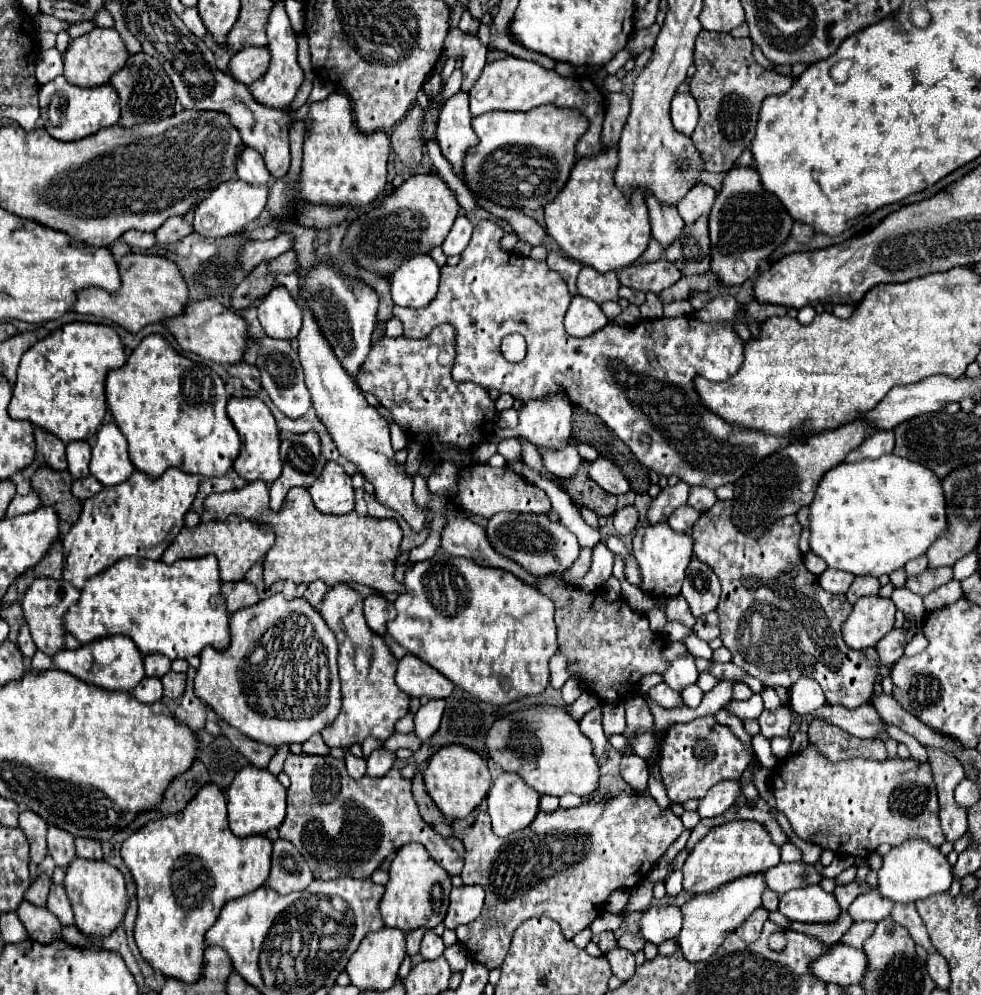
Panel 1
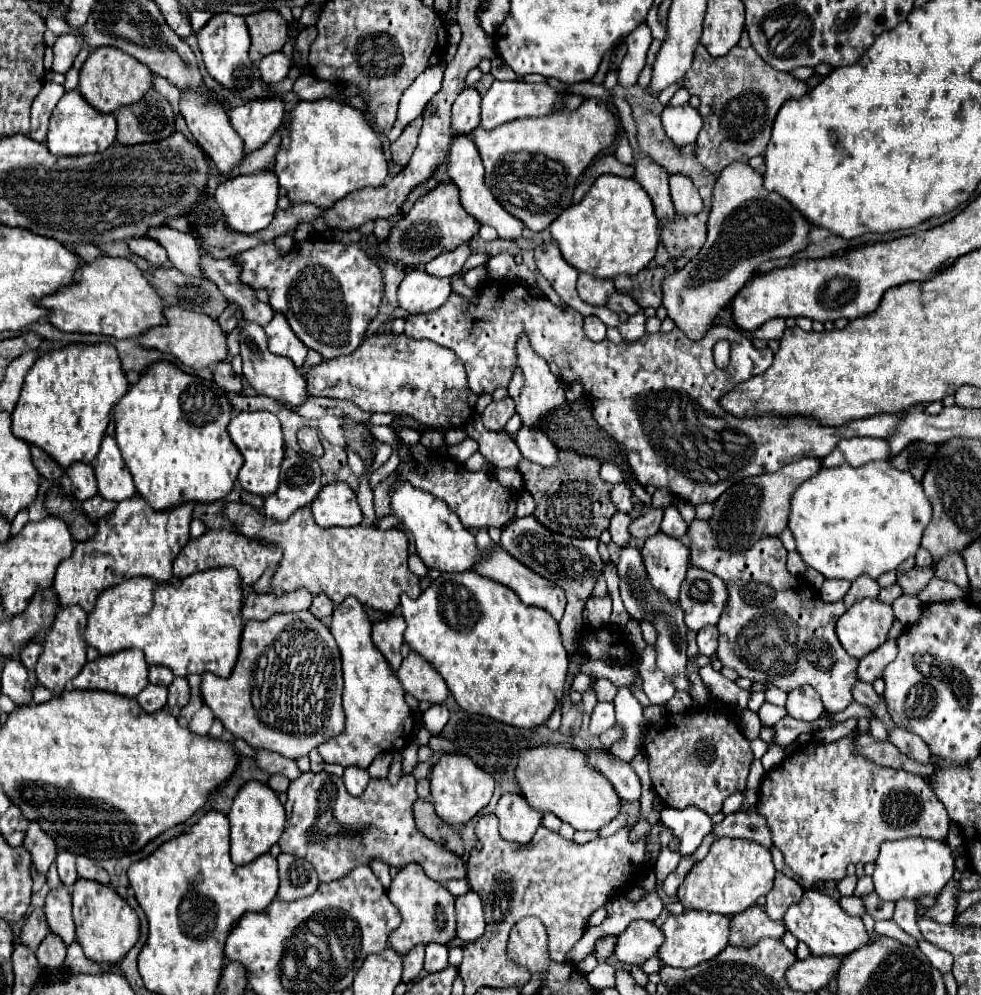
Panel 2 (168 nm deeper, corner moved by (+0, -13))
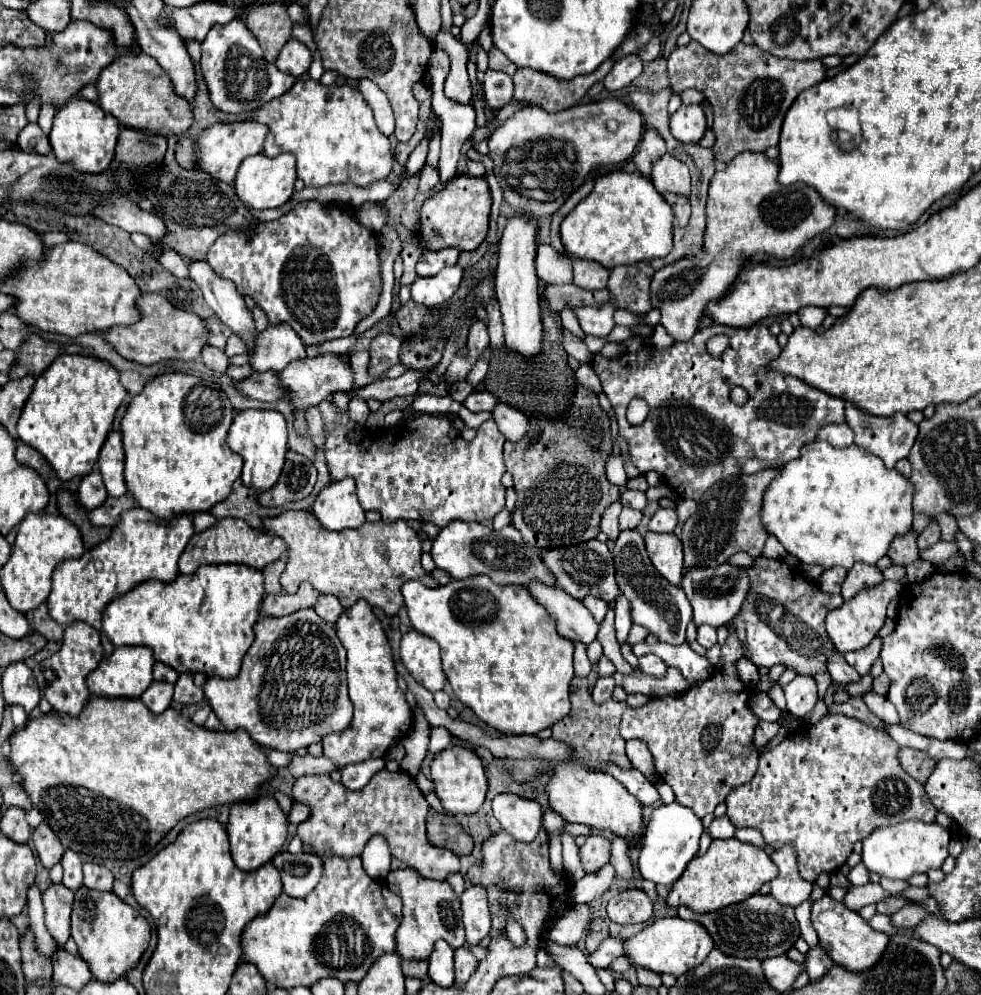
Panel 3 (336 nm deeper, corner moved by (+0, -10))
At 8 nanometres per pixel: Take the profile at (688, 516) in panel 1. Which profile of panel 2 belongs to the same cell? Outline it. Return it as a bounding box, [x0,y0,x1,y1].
[660,506,688,538]

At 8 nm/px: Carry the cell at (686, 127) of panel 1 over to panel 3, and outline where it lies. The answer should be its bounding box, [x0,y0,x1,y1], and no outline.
[670,105,706,143]

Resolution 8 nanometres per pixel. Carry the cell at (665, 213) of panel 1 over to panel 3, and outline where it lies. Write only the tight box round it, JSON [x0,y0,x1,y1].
[632,127,666,177]

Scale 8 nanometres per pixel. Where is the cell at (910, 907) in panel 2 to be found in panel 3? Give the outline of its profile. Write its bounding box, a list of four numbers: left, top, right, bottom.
[880,877,908,895]

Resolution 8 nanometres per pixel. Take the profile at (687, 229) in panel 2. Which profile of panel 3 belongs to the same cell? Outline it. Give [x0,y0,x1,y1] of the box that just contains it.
[664,195,690,225]

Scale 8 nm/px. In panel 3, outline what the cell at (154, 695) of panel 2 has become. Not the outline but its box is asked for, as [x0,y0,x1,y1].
[140,681,174,713]

